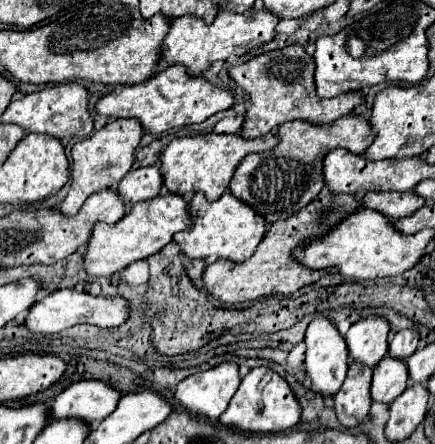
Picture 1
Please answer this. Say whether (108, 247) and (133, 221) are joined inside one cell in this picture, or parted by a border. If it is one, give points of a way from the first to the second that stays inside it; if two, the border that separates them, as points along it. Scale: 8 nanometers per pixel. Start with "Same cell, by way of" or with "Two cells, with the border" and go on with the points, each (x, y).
Same cell, by way of (135, 235)

